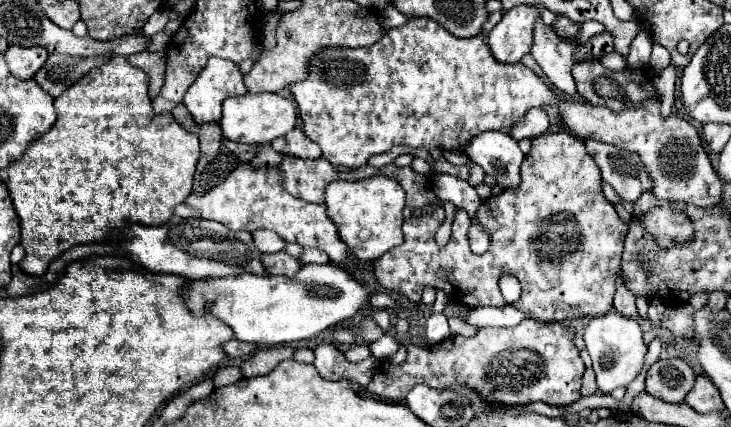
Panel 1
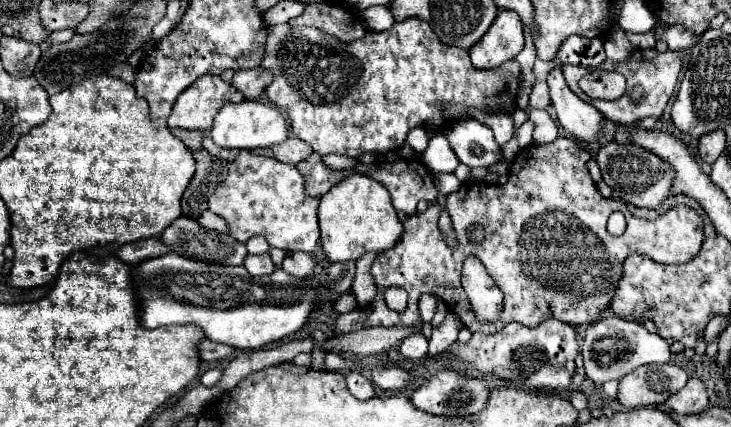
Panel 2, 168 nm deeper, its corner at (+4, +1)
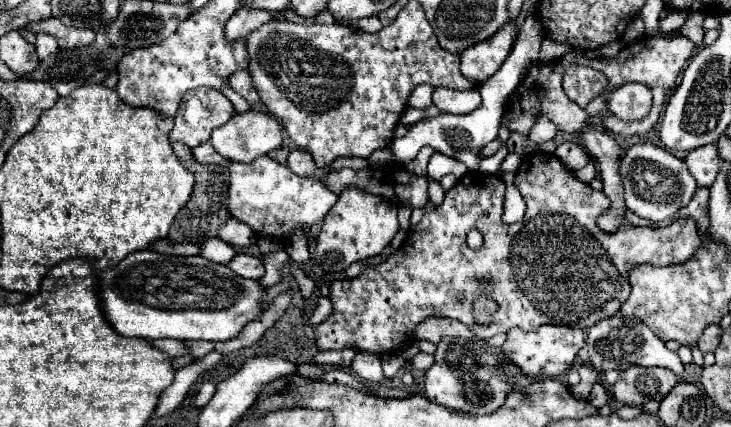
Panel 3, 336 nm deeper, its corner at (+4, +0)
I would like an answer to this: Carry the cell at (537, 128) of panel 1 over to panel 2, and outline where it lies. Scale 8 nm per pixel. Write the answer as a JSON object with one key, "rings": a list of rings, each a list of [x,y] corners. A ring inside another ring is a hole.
{"rings":[[[474,113],[474,119],[486,123],[492,131],[494,131],[494,137],[500,145],[504,145],[506,141],[512,139],[516,127],[514,127],[514,119],[512,115],[506,113],[488,114],[488,113]]]}

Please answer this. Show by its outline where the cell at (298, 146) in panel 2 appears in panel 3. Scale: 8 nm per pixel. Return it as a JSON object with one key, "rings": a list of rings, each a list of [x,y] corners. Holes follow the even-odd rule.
{"rings":[[[292,150],[288,156],[288,168],[298,176],[310,176],[318,182],[324,182],[328,176],[328,168],[316,168],[312,156],[304,150]]]}

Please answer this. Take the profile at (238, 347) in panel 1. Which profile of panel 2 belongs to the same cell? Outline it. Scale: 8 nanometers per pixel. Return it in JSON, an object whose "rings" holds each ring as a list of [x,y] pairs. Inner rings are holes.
{"rings":[[[202,339],[200,343],[200,357],[204,361],[218,361],[224,357],[230,357],[234,353],[234,347],[224,347],[220,343],[212,343],[210,339]]]}

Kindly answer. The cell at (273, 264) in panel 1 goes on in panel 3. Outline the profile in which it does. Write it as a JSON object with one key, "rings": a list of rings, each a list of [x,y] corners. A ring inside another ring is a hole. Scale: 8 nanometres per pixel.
{"rings":[[[238,252],[228,264],[226,264],[232,272],[236,272],[242,278],[250,278],[250,280],[260,280],[264,276],[264,264],[260,258],[254,258],[250,254],[242,254]]]}

